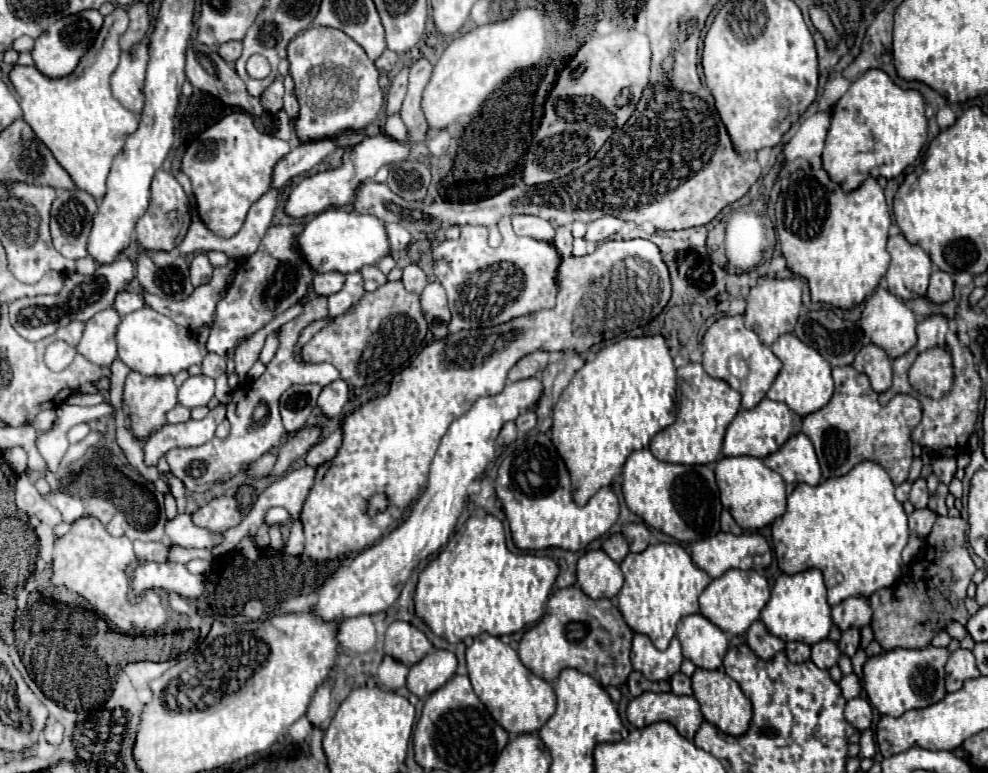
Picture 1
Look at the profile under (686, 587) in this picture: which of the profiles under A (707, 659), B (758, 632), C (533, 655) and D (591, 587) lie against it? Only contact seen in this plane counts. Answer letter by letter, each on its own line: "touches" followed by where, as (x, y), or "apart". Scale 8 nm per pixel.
A: touches (681, 618)
B: apart
C: touches (623, 616)
D: touches (623, 580)

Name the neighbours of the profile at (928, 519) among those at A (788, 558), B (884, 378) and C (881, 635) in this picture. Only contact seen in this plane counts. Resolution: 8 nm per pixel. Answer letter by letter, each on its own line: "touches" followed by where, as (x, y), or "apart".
A: touches (908, 524)
B: apart
C: touches (932, 527)

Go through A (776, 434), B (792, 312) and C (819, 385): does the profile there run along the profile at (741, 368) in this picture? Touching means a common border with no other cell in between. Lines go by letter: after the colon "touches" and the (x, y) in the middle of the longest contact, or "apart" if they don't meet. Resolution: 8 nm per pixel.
A: touches (753, 406)
B: touches (754, 331)
C: touches (779, 370)

